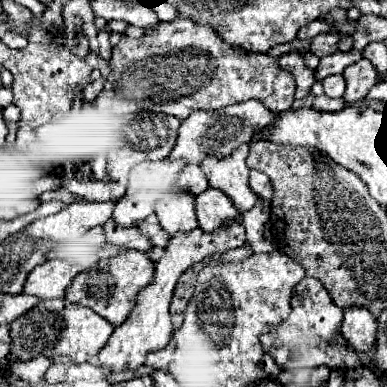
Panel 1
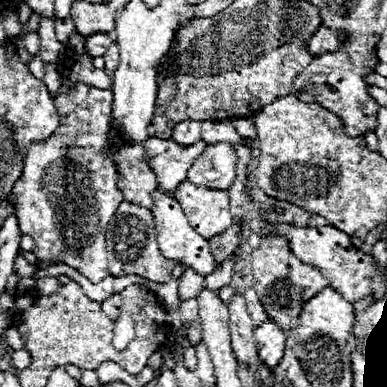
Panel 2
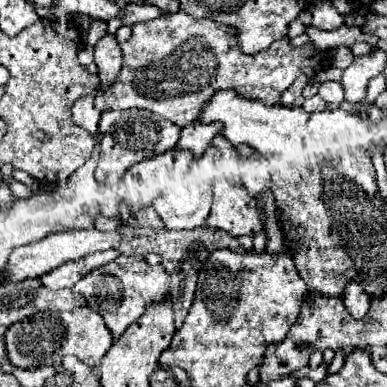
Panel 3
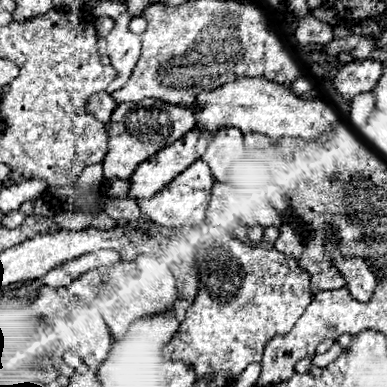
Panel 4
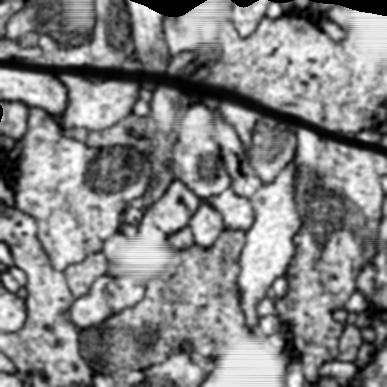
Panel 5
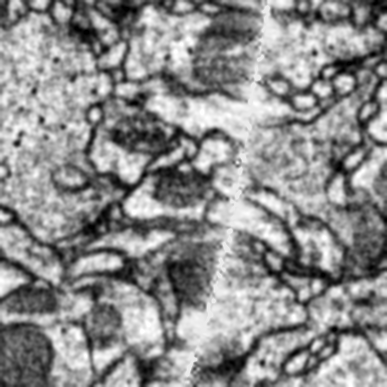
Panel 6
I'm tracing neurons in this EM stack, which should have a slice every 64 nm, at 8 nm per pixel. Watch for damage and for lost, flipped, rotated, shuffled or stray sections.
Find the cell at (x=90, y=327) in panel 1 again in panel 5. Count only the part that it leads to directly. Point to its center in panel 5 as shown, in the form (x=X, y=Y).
(x=63, y=19)

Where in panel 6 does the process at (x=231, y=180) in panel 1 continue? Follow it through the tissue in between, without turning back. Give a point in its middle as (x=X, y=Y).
(x=214, y=152)

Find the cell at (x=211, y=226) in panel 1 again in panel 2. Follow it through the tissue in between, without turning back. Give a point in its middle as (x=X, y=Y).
(x=215, y=168)

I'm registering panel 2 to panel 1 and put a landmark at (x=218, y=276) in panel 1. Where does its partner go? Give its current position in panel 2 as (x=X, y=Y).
(x=278, y=175)

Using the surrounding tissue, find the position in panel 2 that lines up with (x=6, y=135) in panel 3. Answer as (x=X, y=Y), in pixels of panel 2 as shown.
(x=120, y=369)

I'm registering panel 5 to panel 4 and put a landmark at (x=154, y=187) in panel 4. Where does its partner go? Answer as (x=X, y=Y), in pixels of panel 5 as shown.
(x=207, y=133)

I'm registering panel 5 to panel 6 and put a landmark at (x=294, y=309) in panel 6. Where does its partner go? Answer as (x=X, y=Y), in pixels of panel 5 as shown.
(x=59, y=261)

